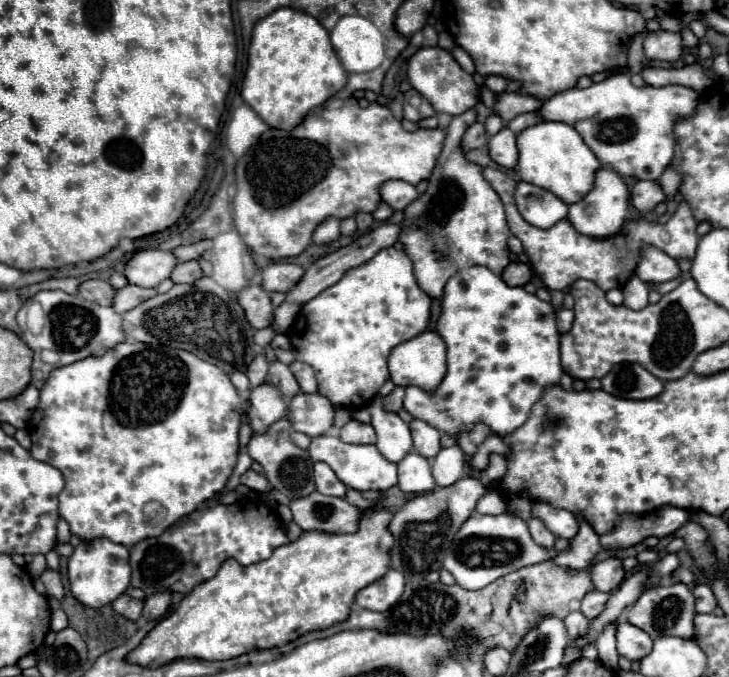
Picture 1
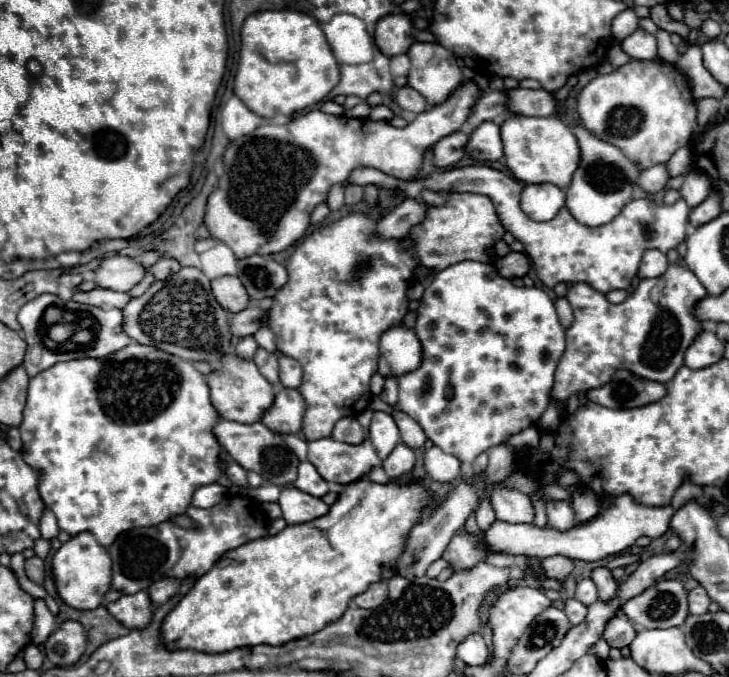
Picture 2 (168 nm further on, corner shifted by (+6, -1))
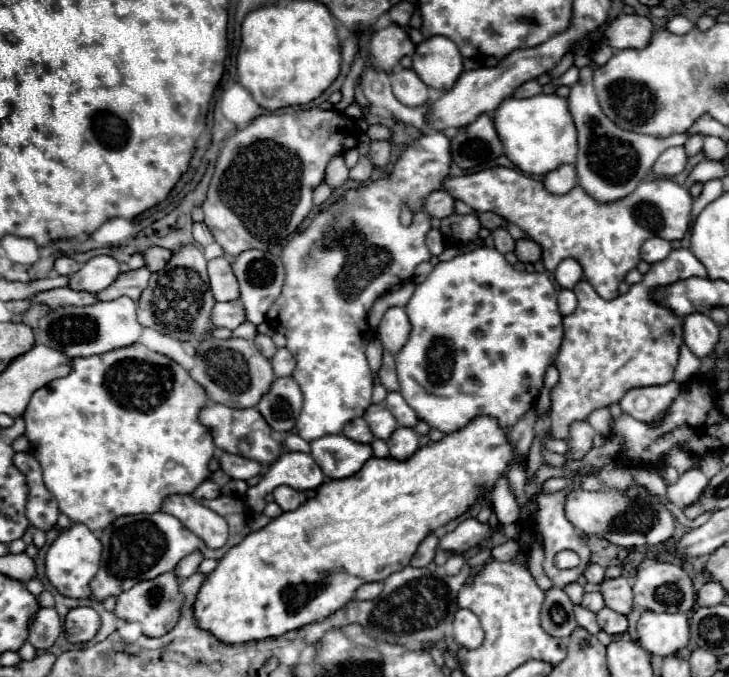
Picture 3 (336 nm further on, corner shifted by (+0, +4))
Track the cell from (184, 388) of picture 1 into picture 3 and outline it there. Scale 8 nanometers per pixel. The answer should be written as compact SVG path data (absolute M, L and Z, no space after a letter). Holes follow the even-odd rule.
M133 343L131 347L123 347L119 351L107 351L103 355L75 359L73 371L67 377L53 379L45 387L37 389L31 397L25 413L23 413L23 419L27 423L25 435L29 437L29 451L35 455L35 459L39 461L41 469L43 469L45 487L55 495L55 499L59 503L59 511L65 513L73 523L83 523L91 531L101 531L107 525L111 525L117 517L139 515L139 513L155 513L155 511L161 509L161 503L167 495L171 495L171 493L191 493L197 485L201 485L205 479L209 479L209 475L211 475L209 461L213 457L215 445L213 445L211 433L199 423L199 411L207 403L209 403L209 397L207 397L205 389L199 383L195 383L179 363L175 363L167 355L161 355L161 353L147 349L141 343Z

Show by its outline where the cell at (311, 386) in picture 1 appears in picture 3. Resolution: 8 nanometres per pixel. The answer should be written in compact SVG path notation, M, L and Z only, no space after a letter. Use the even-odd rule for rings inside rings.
M277 349L275 355L271 357L271 367L275 377L287 377L295 369L295 359L287 349Z

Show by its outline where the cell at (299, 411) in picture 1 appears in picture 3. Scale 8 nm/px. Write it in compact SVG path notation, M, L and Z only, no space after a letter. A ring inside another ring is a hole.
M279 377L259 401L257 409L273 431L291 431L299 417L303 395L293 377Z

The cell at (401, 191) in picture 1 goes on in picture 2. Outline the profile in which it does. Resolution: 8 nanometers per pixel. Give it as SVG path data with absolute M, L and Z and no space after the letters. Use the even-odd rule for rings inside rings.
M485 164L463 166L453 170L435 170L425 180L409 180L409 182L383 174L381 170L357 168L351 172L349 180L359 186L375 184L381 190L391 190L395 194L401 194L403 198L415 198L415 200L421 198L423 188L431 188L435 192L487 194L493 200L505 230L511 232L515 240L519 240L525 246L525 254L531 258L537 278L543 282L543 286L553 288L559 282L567 282L567 284L589 282L601 294L607 294L611 290L627 290L631 286L631 280L635 278L641 256L647 248L657 248L661 252L669 252L677 248L687 236L687 222L691 214L691 208L683 198L671 206L655 204L653 200L641 198L641 200L631 200L613 222L599 228L589 228L579 224L569 214L567 208L561 208L559 214L549 222L533 222L519 208L519 196L521 196L523 184Z

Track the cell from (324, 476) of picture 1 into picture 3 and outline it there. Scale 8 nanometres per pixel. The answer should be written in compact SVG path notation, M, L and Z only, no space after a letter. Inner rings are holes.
M285 453L275 463L267 467L261 475L261 481L255 487L249 487L245 501L253 513L263 513L265 495L279 485L293 487L297 491L317 489L325 481L321 467L307 453Z

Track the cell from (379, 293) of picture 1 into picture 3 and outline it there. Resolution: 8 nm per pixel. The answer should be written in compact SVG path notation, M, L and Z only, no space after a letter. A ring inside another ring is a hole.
M441 131L425 133L403 151L389 175L357 189L347 189L335 203L319 211L305 231L295 235L283 247L281 259L285 265L285 285L275 301L275 329L287 337L287 349L297 363L291 377L303 391L303 409L295 429L305 441L341 433L345 423L361 417L371 405L373 373L367 363L365 349L373 339L373 331L365 317L377 297L411 281L415 267L431 259L425 245L425 235L431 229L431 215L423 211L423 203L427 195L443 187L443 181L449 177L449 165L449 139ZM403 205L407 205L413 213L411 225L401 223Z

